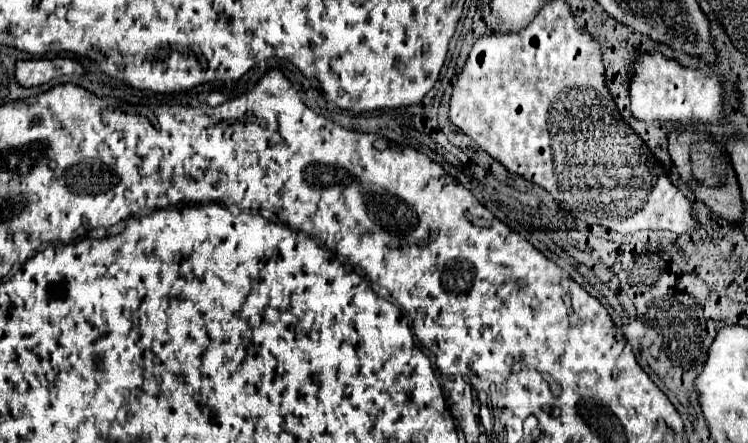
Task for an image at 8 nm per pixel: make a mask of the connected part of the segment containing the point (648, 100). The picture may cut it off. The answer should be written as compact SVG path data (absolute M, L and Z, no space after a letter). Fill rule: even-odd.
M659 53L653 55L641 55L635 63L635 77L631 79L631 111L637 119L643 121L707 121L713 123L723 115L723 91L721 91L721 81L717 75L707 77L699 69L685 69L677 61L669 61L661 57Z

